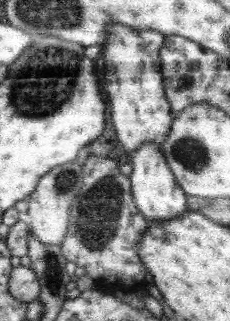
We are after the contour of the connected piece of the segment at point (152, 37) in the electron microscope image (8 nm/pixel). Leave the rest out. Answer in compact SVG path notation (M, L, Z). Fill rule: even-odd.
M119 22L107 24L107 40L102 45L106 76L104 90L112 109L112 124L122 148L128 153L148 142L163 148L173 126L172 107L165 94L164 75L158 62L158 50L165 47L164 36L151 28L138 30Z

